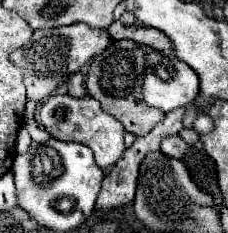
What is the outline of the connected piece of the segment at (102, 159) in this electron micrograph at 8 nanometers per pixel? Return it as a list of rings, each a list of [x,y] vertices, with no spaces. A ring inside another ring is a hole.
[[[54,94],[52,98],[46,98],[40,108],[40,122],[46,132],[50,132],[56,140],[68,140],[68,142],[80,142],[88,144],[96,156],[96,164],[106,170],[116,164],[116,160],[124,154],[124,126],[114,116],[106,114],[100,108],[100,102],[92,96],[84,98],[72,98],[68,94]]]

